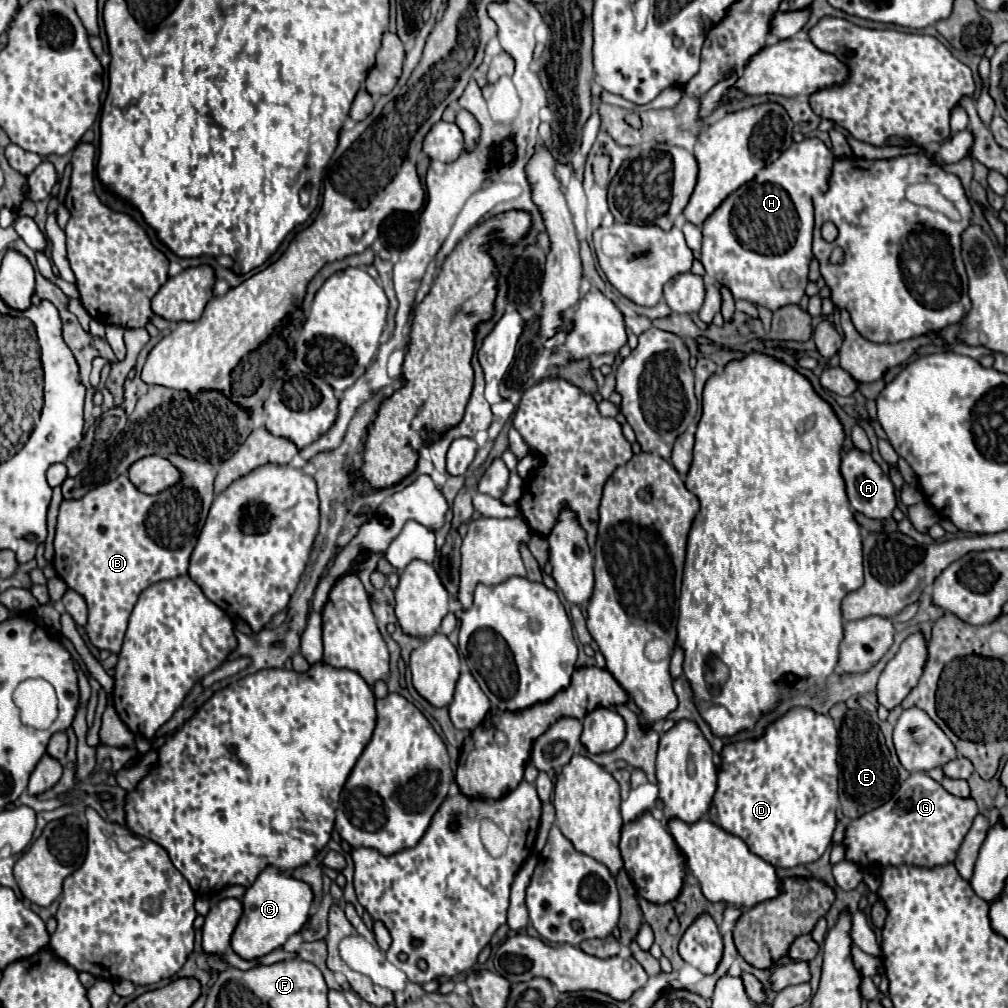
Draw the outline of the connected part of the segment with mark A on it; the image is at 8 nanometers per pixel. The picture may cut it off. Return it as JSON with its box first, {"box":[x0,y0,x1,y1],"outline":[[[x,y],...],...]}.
{"box":[840,448,896,520],"outline":[[[852,448],[842,456],[842,466],[840,466],[842,478],[846,482],[846,492],[848,492],[848,500],[852,504],[854,510],[858,510],[860,514],[864,514],[866,518],[874,518],[874,520],[886,520],[892,516],[894,508],[896,508],[896,494],[894,494],[894,486],[888,478],[888,474],[882,472],[882,468],[874,462],[874,458],[868,452],[862,452],[860,448]]]}

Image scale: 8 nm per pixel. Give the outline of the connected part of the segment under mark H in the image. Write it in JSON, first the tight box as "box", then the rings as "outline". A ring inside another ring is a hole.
{"box":[702,138,834,310],"outline":[[[804,138],[792,144],[780,154],[770,166],[762,168],[754,180],[742,184],[734,194],[730,194],[716,212],[702,224],[702,258],[706,274],[720,284],[724,284],[734,298],[748,300],[752,304],[766,306],[768,310],[778,310],[788,304],[798,304],[804,296],[808,284],[808,264],[812,260],[812,228],[814,228],[814,208],[812,194],[824,192],[828,188],[828,176],[834,162],[832,150],[824,146],[818,138]]]}

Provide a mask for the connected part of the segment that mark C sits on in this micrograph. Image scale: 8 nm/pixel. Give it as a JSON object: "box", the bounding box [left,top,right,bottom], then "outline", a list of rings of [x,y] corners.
{"box":[232,868,314,960],"outline":[[[266,868],[242,896],[244,912],[232,934],[232,950],[246,960],[254,960],[270,954],[276,948],[282,948],[292,934],[298,934],[306,928],[312,900],[314,892],[310,884],[296,880],[294,876],[286,876],[278,868]]]}

